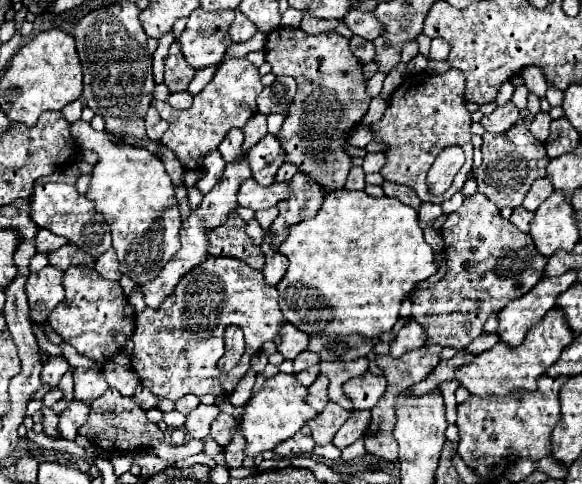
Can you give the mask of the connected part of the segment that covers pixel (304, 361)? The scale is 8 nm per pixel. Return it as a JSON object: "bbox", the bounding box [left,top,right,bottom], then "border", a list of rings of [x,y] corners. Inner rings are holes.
{"bbox":[294,351,322,373],"border":[[[304,351],[304,353],[300,353],[300,355],[294,359],[294,373],[302,371],[302,369],[306,369],[306,367],[310,367],[310,365],[318,365],[318,363],[322,363],[322,359],[320,359],[318,353]]]}

